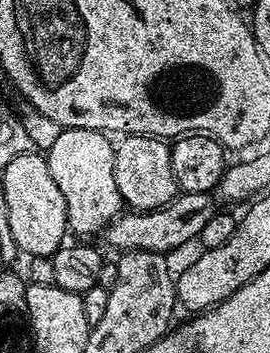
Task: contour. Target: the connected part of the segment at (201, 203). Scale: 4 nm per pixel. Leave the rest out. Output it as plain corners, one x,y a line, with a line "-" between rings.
184,191
176,194
173,201
169,201
163,207
152,211
124,210
105,229
107,243
116,247
116,252
125,251
158,251
160,253
172,253
178,247
183,247
187,242
198,240
201,229
209,222
209,217
217,213
216,200
208,192
193,193

